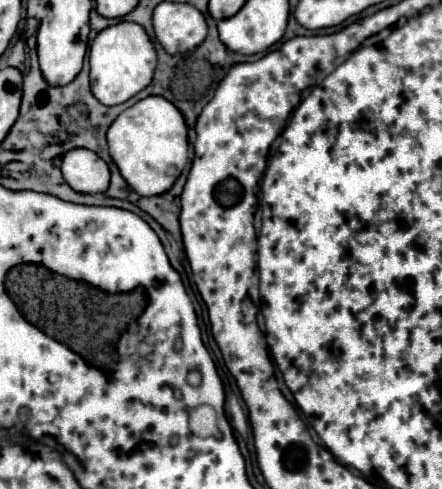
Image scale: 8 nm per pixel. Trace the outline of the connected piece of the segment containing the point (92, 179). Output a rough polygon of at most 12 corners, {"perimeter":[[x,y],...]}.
{"perimeter":[[90,149],[62,157],[78,193],[106,193],[108,165]]}

